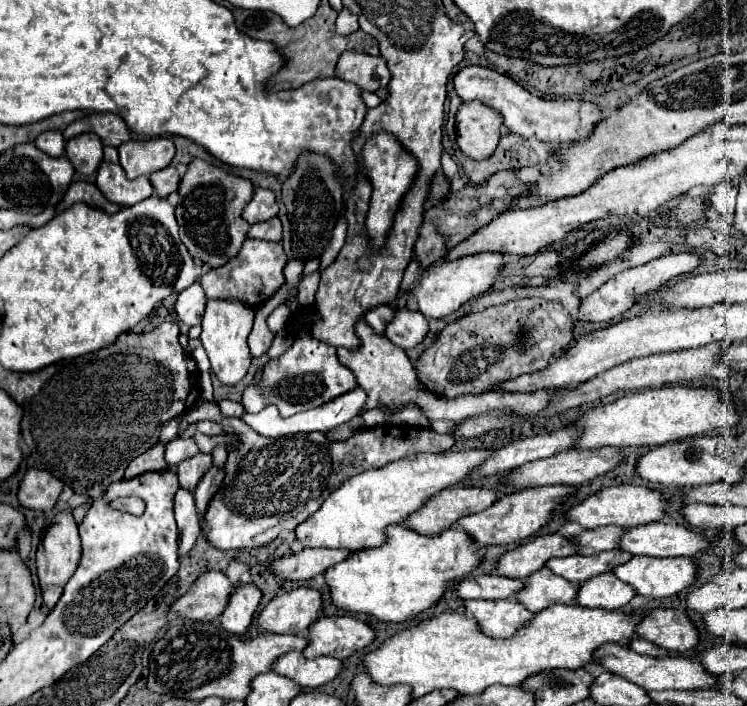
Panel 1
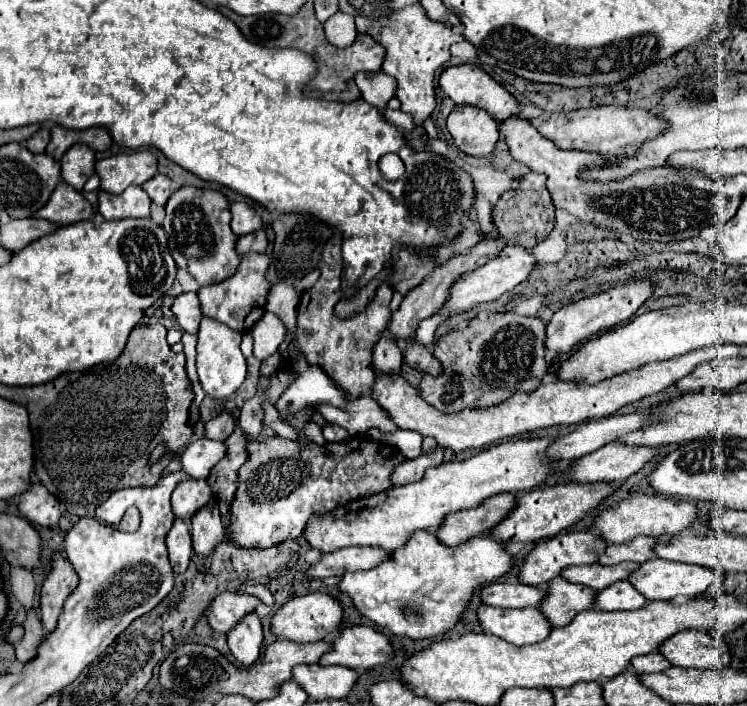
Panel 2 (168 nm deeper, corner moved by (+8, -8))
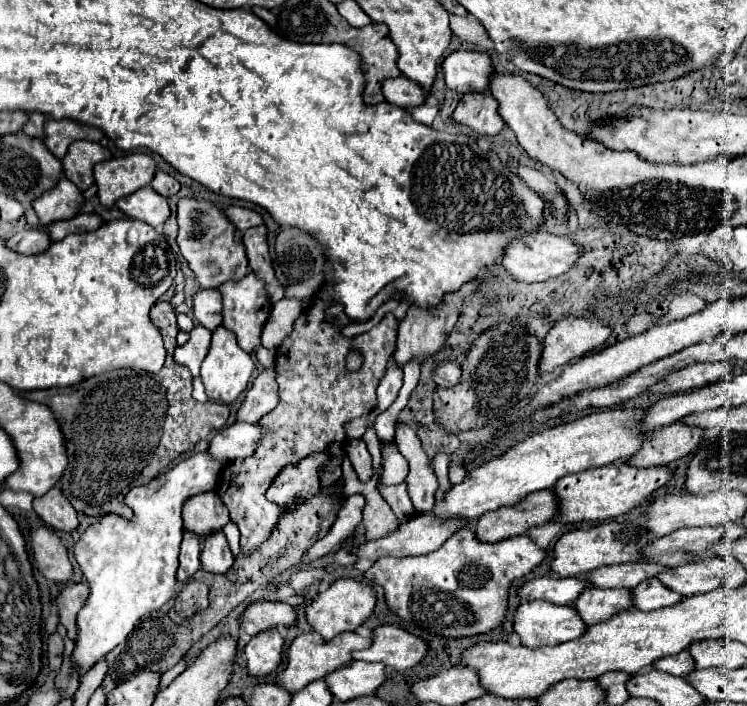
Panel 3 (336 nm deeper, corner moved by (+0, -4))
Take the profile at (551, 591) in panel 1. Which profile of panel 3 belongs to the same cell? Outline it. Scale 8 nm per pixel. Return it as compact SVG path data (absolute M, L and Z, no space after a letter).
M584 588L584 592L578 596L578 602L572 604L582 616L584 624L598 624L608 620L612 614L620 610L628 610L632 606L632 596L628 590L616 590L616 588Z

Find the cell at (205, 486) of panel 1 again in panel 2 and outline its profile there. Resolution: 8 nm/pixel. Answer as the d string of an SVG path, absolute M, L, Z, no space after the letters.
M210 504L202 512L196 512L196 518L190 520L192 528L192 542L194 542L194 552L198 556L208 556L216 550L220 542L226 538L226 528L220 520L218 504Z

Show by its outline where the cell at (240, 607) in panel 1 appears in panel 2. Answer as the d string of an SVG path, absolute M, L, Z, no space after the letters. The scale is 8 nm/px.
M256 614L246 616L228 636L228 646L232 656L242 664L242 666L252 666L260 658L264 634L262 634L262 624Z

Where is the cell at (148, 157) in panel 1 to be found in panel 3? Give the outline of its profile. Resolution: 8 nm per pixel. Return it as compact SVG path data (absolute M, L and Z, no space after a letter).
M144 152L110 158L94 166L94 178L98 186L98 198L102 206L114 206L118 198L130 196L138 188L152 182L156 174L156 162Z

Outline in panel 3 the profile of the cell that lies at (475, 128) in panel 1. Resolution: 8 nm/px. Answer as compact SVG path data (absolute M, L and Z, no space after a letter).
M470 92L460 98L454 110L454 120L472 128L480 136L494 136L504 128L504 122L496 110L498 102L492 94Z

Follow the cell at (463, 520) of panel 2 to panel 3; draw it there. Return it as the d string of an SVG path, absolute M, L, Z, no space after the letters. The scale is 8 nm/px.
M550 490L532 492L520 504L486 512L476 520L474 534L480 542L500 542L516 534L526 534L532 526L542 526L556 514L556 498Z

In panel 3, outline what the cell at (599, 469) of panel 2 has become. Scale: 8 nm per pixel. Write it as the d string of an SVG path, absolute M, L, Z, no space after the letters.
M680 422L664 426L644 436L642 448L632 454L626 464L638 468L652 468L652 466L666 466L686 454L690 454L696 444L702 440L700 428L688 428Z

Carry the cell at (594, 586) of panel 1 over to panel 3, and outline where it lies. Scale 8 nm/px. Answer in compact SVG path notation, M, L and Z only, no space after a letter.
M658 578L644 580L640 586L632 588L630 592L632 592L632 604L638 610L658 610L658 608L672 606L682 600L680 594L662 586L662 582Z

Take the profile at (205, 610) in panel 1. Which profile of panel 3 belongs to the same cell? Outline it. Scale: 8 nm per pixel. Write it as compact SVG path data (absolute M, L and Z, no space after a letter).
M268 600L250 604L238 618L240 628L250 636L256 636L258 632L274 626L290 626L292 622L294 622L294 608L290 604Z

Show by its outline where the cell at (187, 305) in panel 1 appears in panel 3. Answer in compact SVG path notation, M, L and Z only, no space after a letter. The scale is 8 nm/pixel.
M198 290L194 294L194 318L208 330L222 324L222 298L218 290Z

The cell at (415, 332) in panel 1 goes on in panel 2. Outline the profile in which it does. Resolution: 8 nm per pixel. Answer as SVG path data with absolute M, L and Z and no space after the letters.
M408 340L408 348L404 350L404 362L424 374L438 376L442 372L442 364L434 358L434 354L428 352L424 346L416 344L414 340Z

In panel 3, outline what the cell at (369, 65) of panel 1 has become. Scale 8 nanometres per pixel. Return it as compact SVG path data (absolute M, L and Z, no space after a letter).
M398 76L398 78L392 78L392 80L384 80L382 92L384 92L384 100L386 102L396 104L396 106L402 106L402 108L420 106L426 100L424 90L416 82L408 80L406 76Z

